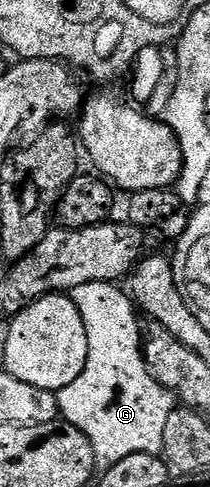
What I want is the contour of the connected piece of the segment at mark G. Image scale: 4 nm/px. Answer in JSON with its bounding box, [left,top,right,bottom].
[57,282,176,467]

